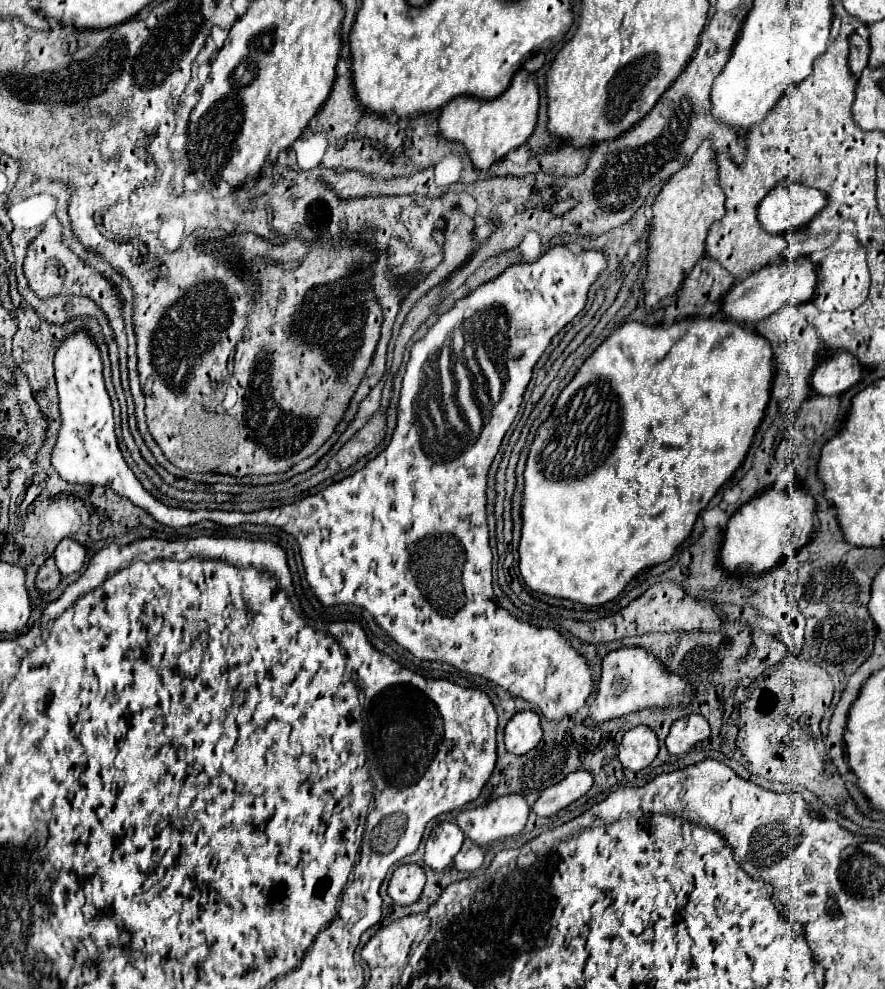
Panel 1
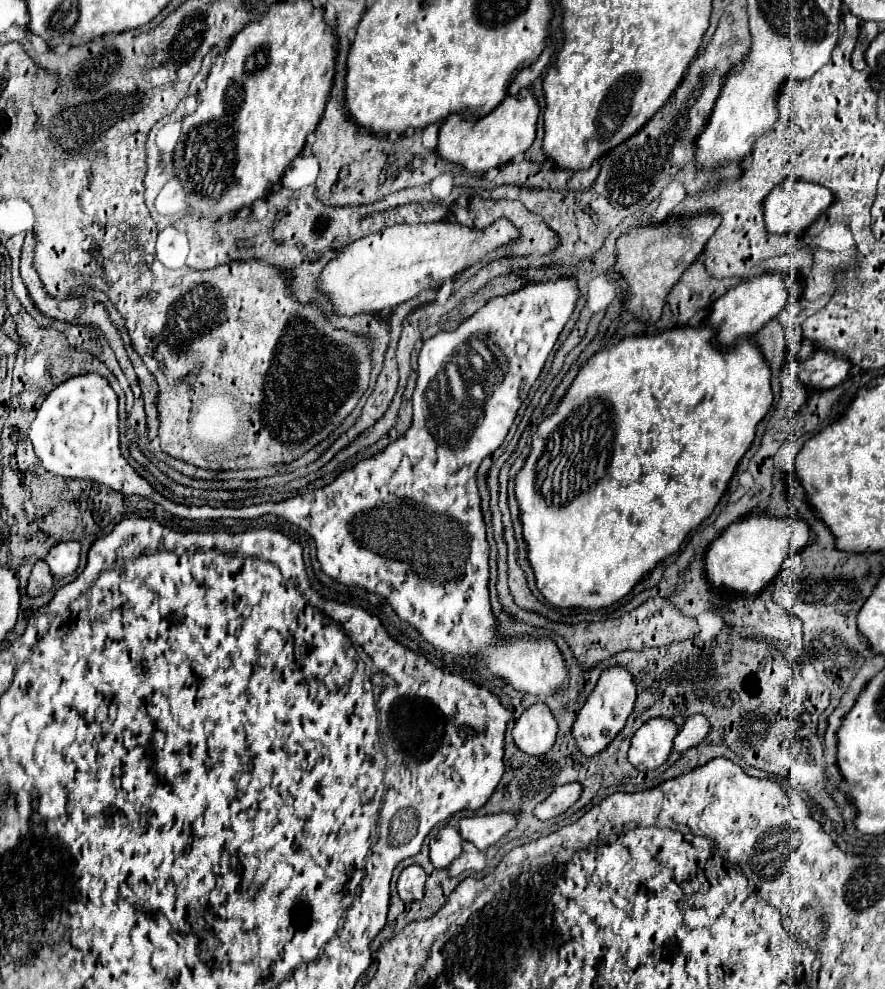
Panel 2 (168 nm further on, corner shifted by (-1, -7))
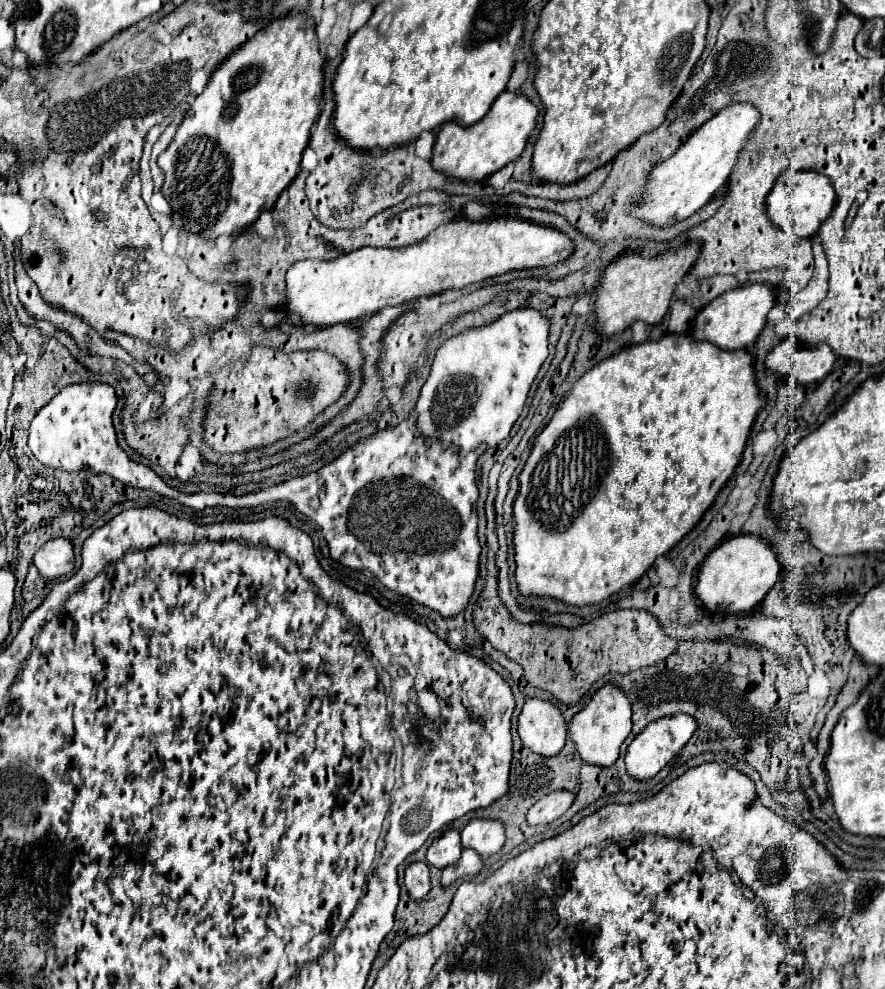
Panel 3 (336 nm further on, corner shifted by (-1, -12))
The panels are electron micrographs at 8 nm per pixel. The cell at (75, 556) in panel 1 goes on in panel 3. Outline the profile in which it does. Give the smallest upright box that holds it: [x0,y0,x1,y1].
[34,538,74,580]

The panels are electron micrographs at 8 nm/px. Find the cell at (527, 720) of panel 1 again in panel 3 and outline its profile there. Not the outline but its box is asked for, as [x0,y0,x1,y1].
[518,698,568,756]

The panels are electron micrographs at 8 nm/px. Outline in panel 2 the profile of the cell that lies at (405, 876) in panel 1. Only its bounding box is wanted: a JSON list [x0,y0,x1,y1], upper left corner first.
[396,865,426,903]

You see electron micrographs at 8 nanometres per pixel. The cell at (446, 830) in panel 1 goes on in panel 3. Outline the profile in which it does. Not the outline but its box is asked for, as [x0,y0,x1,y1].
[426,830,462,868]

